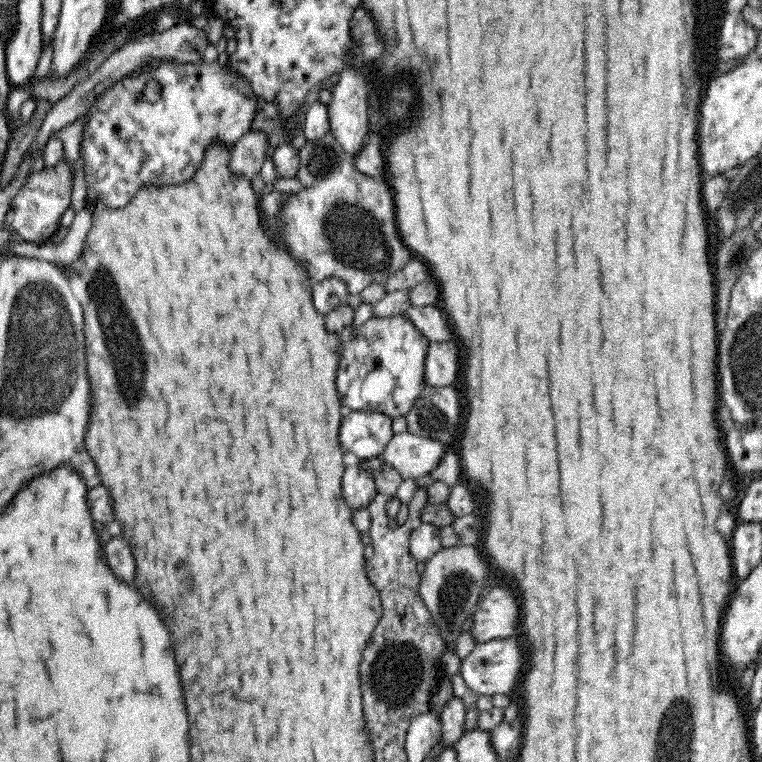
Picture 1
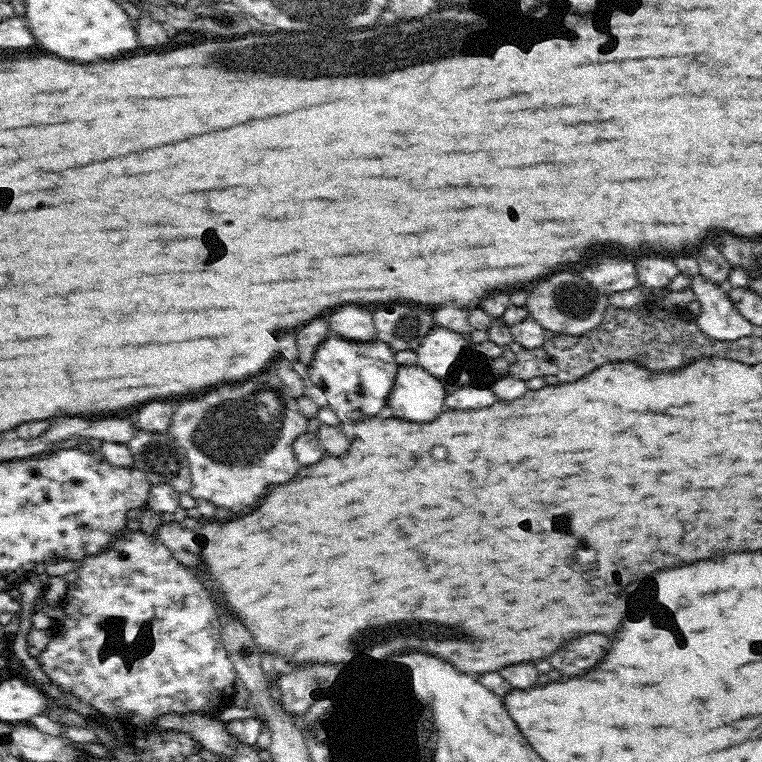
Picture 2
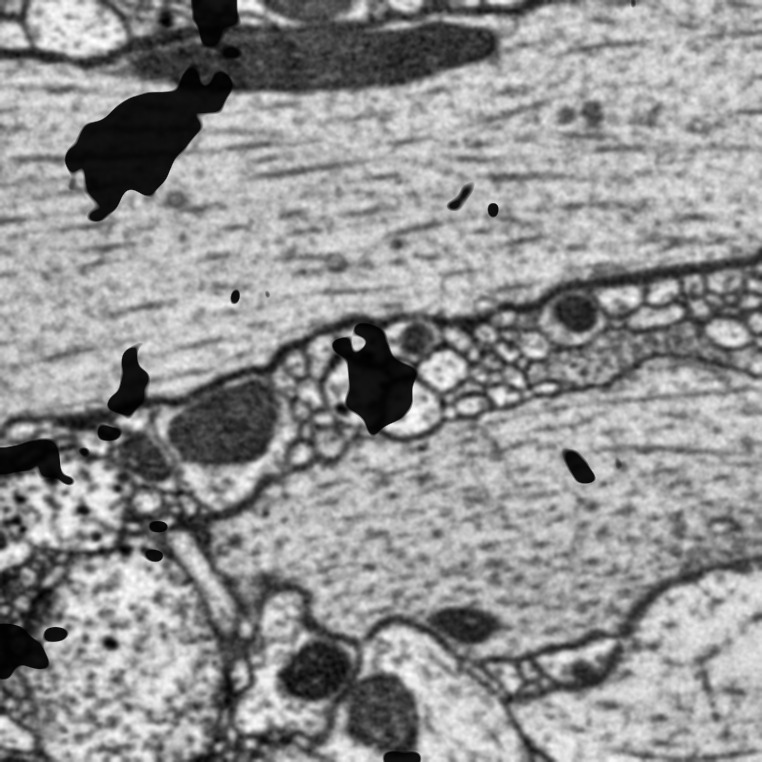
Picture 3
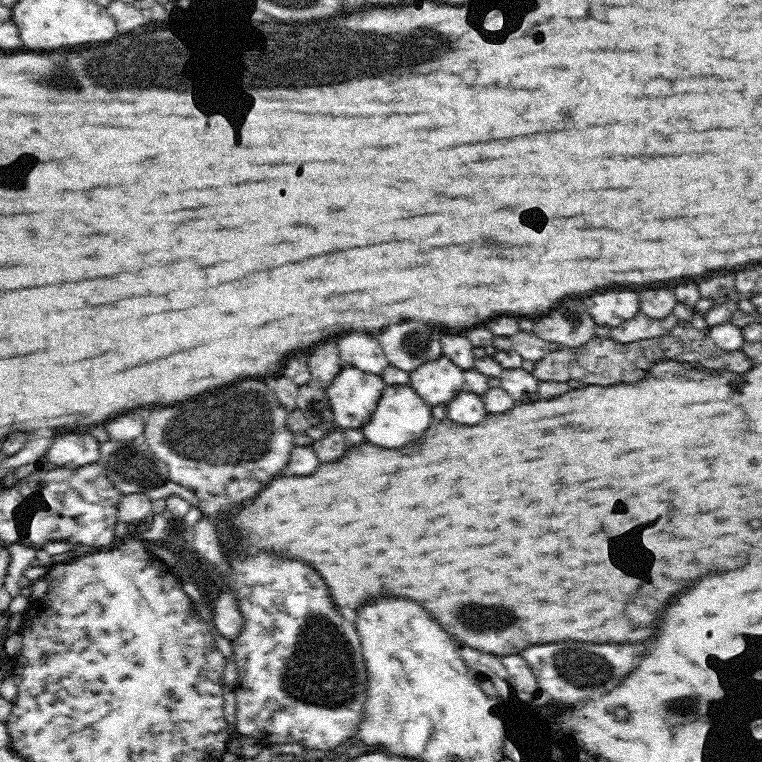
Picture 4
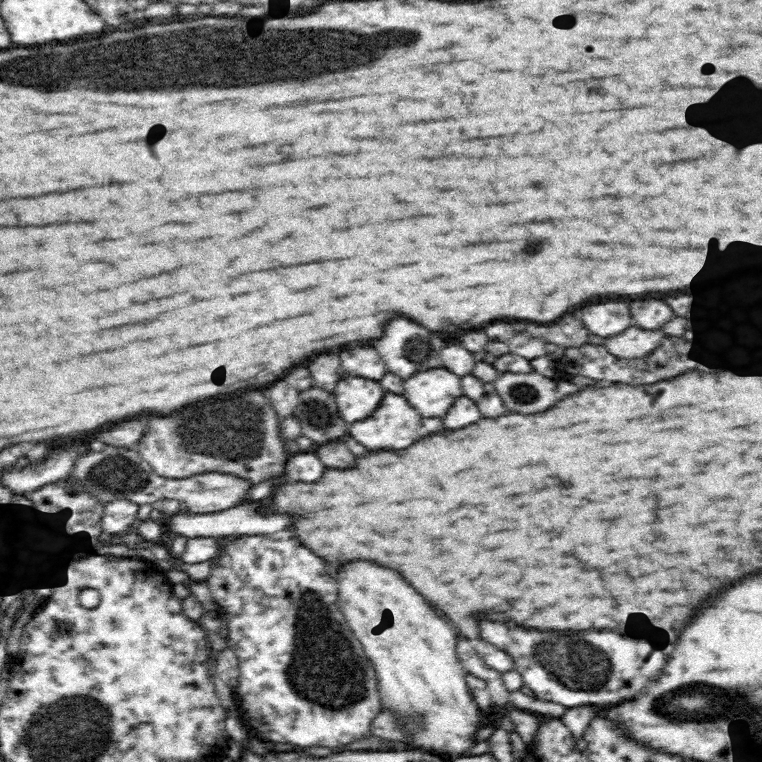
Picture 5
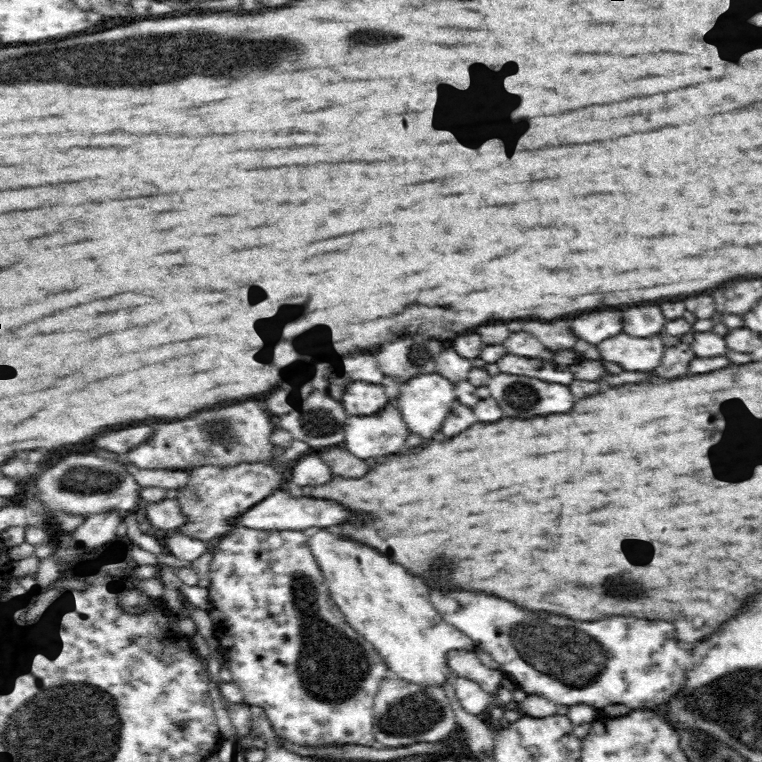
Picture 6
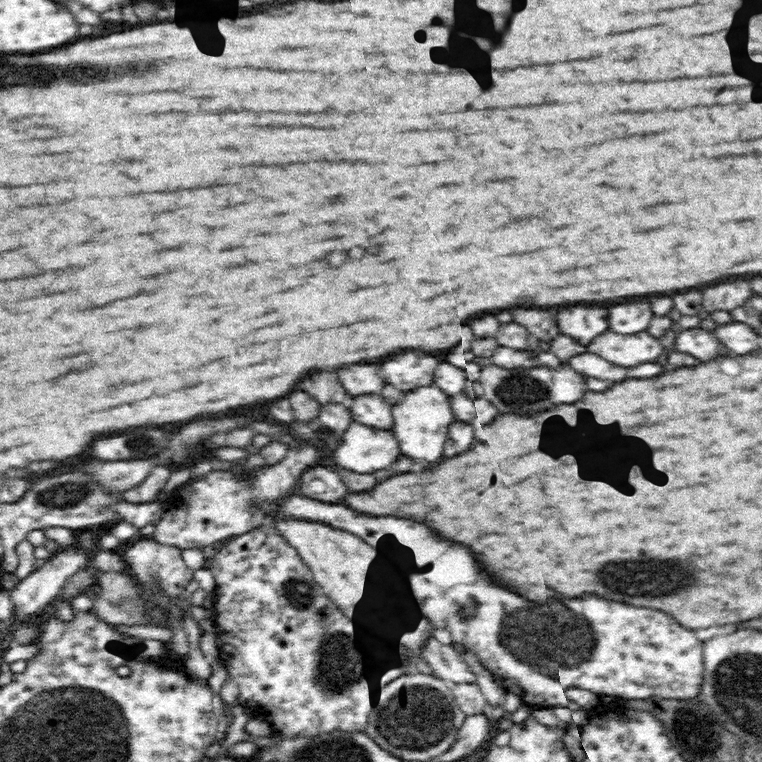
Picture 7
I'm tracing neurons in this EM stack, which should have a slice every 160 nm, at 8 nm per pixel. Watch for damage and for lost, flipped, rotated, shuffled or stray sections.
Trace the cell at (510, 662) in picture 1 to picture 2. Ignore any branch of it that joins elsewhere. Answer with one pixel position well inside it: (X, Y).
(655, 273)

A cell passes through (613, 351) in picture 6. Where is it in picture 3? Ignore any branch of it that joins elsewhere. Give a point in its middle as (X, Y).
(644, 319)

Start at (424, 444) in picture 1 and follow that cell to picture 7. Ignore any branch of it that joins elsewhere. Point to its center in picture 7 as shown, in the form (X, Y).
(421, 421)

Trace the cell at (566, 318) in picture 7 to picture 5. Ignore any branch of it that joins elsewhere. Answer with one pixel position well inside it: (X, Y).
(607, 320)

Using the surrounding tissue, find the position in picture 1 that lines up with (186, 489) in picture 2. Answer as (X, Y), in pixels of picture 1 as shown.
(287, 174)

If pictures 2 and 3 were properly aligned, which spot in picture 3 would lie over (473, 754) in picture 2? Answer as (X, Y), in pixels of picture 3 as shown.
(465, 748)

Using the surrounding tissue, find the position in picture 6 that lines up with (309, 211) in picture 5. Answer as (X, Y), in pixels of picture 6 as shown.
(309, 211)

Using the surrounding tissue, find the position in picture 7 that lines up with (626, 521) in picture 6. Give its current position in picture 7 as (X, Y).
(623, 513)

